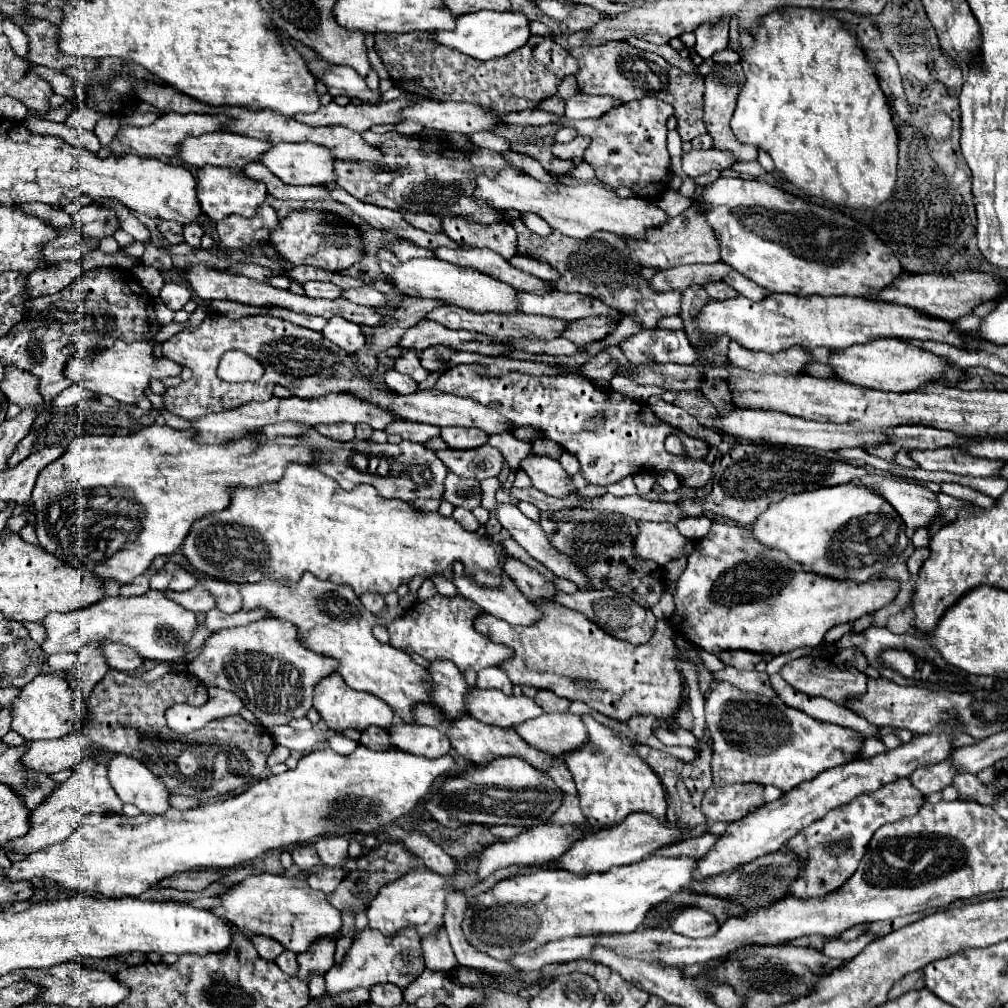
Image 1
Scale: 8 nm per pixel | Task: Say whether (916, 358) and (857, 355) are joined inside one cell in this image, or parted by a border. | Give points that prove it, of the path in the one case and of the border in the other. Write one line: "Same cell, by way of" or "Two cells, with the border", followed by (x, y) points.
Same cell, by way of (875, 356)

